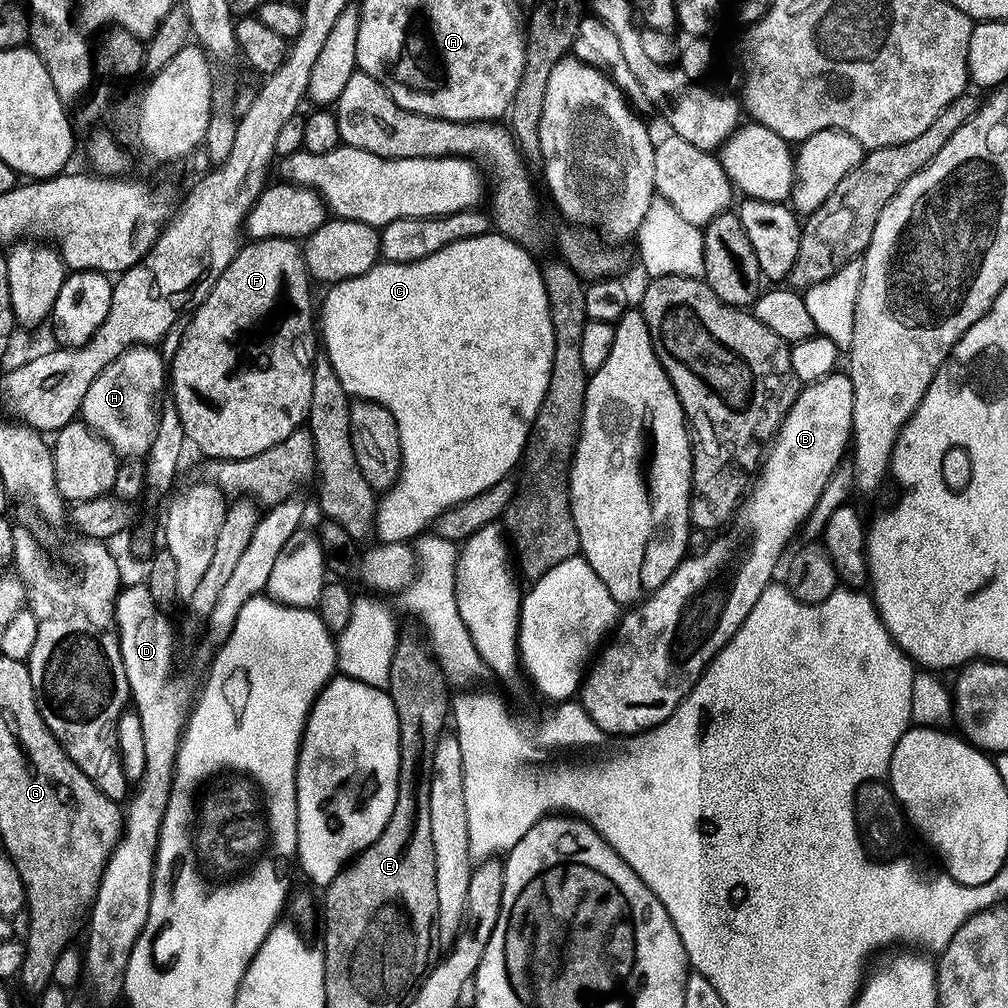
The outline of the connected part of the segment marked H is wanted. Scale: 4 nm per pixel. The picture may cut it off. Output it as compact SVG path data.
M137 346L118 354L118 358L110 361L94 382L90 382L80 403L79 419L101 436L117 457L143 458L150 450L158 415L156 399L166 388L166 360L156 351L152 346Z

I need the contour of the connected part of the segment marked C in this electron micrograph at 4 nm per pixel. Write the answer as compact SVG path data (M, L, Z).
M473 234L465 240L456 240L450 246L438 250L421 260L409 264L377 263L366 274L339 281L327 289L324 305L318 308L318 332L328 361L342 382L342 390L357 400L380 403L394 416L401 438L401 466L395 484L378 500L378 540L382 544L403 544L417 539L425 530L431 529L436 519L448 508L474 494L482 494L490 486L509 475L512 467L521 463L533 433L532 423L540 413L544 395L550 382L550 370L554 362L554 325L547 302L546 286L543 285L541 265L532 261L533 253L505 235Z

